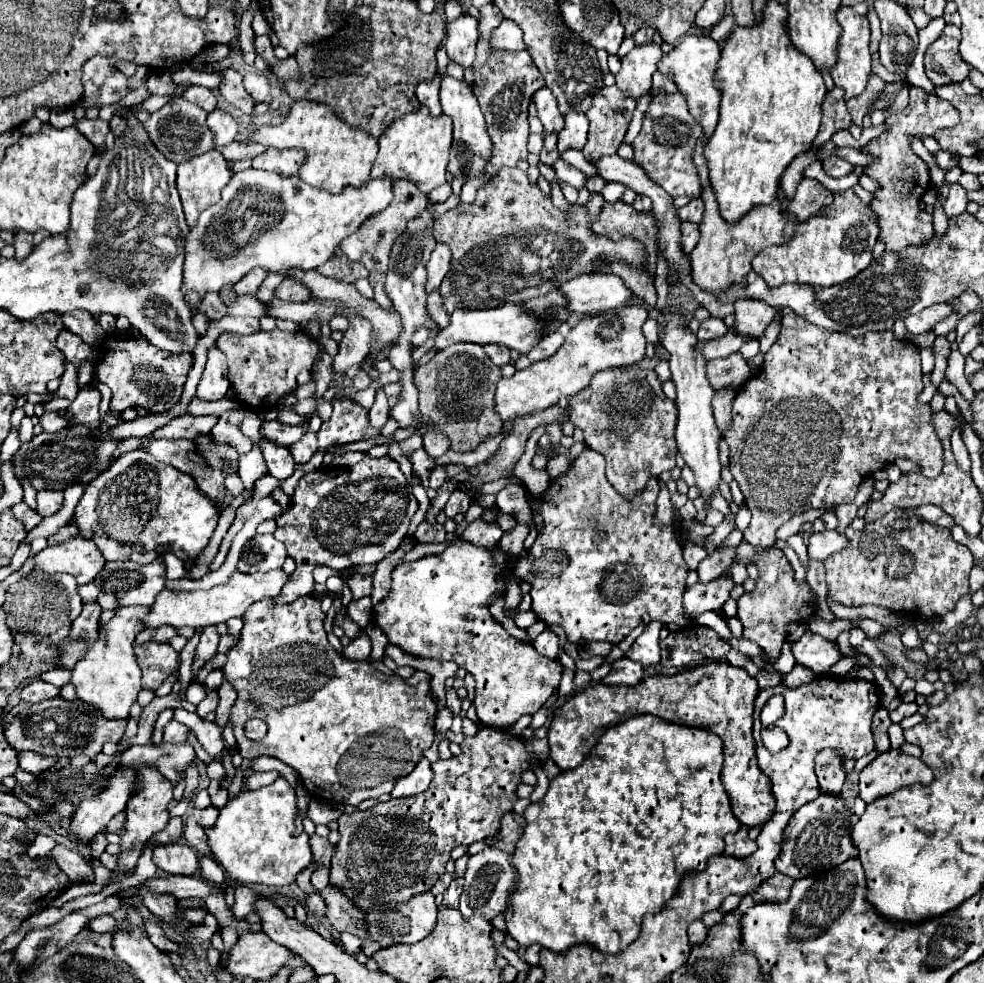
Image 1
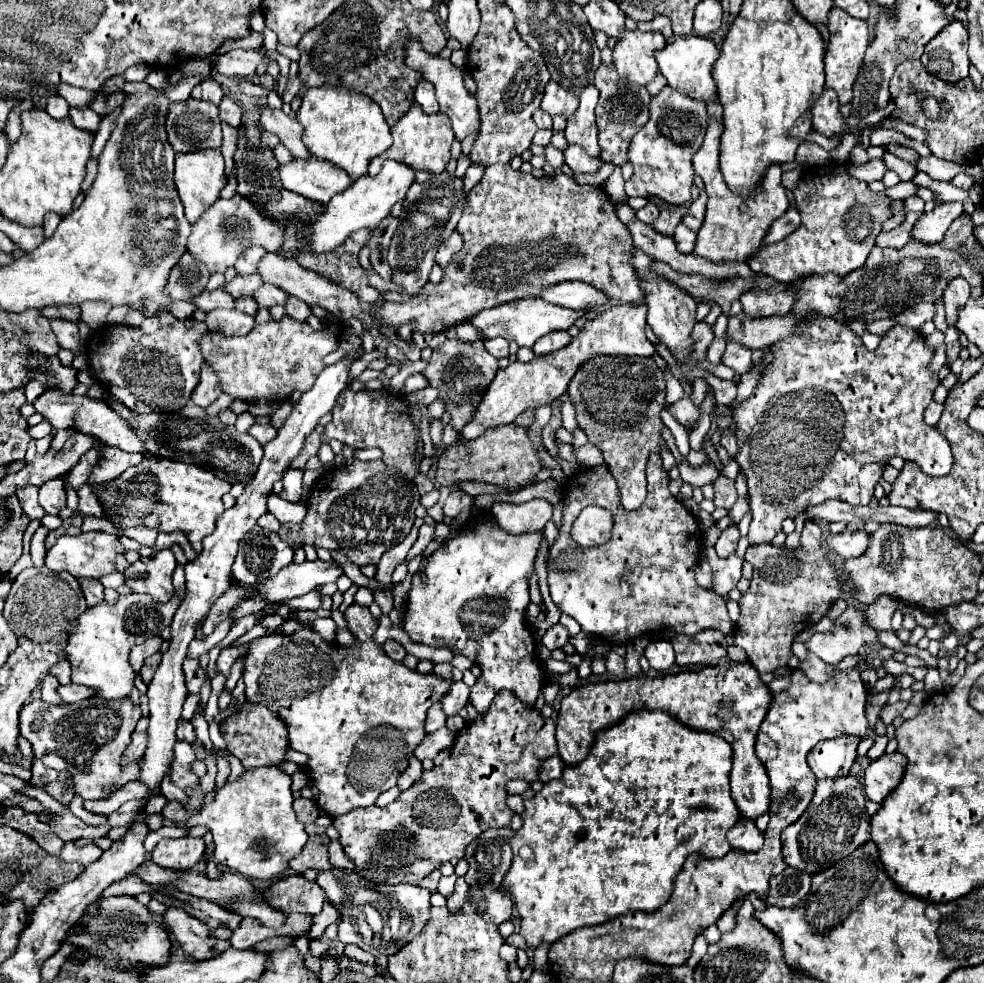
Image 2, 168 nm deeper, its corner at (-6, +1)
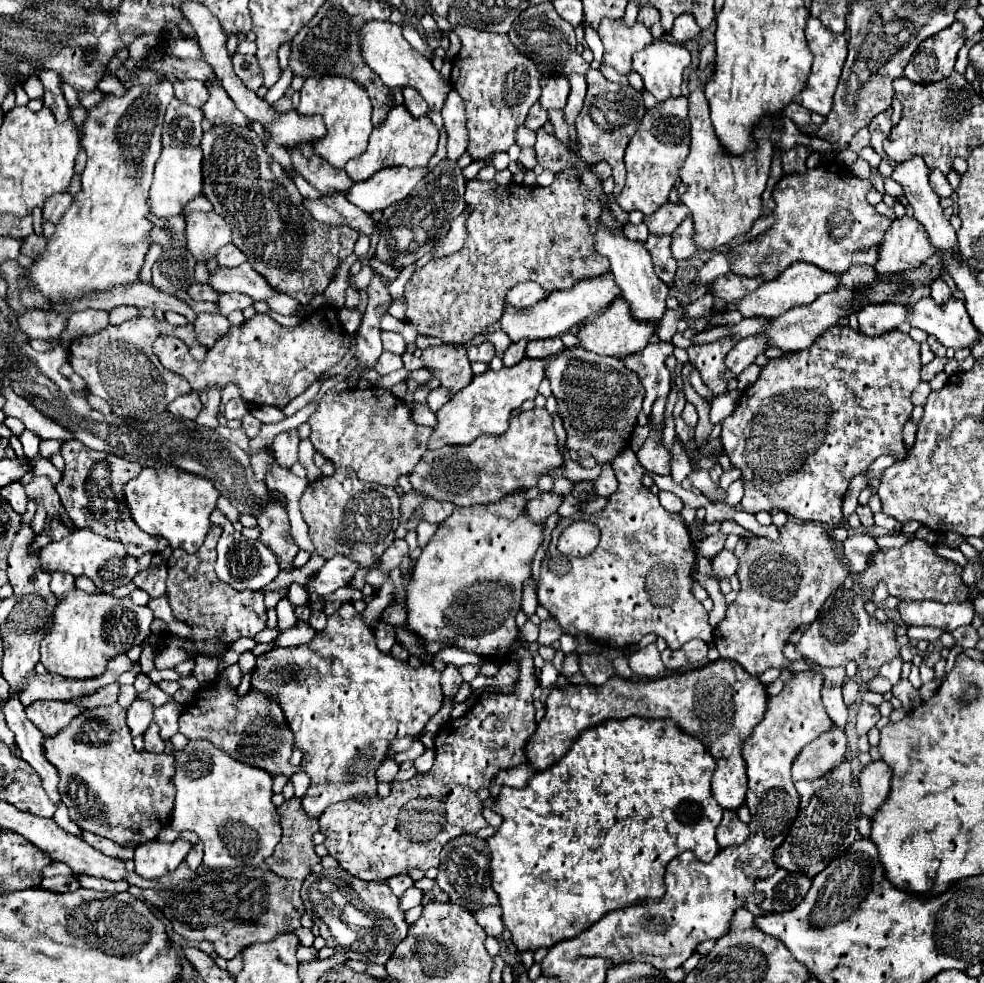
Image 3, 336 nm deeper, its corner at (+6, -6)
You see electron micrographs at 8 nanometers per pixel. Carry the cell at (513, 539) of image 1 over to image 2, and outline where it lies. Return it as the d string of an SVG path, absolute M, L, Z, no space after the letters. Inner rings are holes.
M530 500L524 504L496 502L492 506L492 514L502 530L520 536L544 530L546 522L552 518L552 506L546 500Z

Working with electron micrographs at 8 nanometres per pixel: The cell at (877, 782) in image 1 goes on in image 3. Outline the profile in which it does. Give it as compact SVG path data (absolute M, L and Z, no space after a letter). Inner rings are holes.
M872 761L862 769L860 775L860 811L872 817L878 807L888 799L892 769L884 761Z

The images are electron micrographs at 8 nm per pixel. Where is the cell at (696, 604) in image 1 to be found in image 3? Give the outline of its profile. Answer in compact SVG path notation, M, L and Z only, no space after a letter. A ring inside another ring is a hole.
M722 549L720 555L714 555L712 557L712 573L722 579L722 577L732 577L736 573L736 567L738 567L738 559L732 551L728 549Z

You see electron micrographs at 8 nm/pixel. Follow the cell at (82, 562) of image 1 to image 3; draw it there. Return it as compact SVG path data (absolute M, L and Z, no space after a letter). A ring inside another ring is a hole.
M76 529L72 535L68 535L68 539L48 543L40 551L40 565L48 571L56 571L56 567L60 567L62 571L72 571L74 577L86 575L94 581L94 585L100 591L106 591L106 593L114 591L120 585L130 583L138 573L136 557L128 555L128 551L118 539L108 539L104 535L94 533L92 529Z

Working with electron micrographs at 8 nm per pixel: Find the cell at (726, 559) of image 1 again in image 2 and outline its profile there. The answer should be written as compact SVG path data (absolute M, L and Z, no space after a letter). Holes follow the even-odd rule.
M728 526L728 528L720 534L718 542L714 544L716 554L718 554L720 558L728 558L728 556L732 556L732 554L736 552L736 544L738 544L738 540L740 540L740 532L738 532L738 528L736 528L736 526Z

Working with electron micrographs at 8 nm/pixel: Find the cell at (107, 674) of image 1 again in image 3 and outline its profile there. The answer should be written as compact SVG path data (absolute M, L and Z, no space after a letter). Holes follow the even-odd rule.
M74 589L68 595L58 597L50 629L40 645L40 663L46 667L46 671L62 677L96 677L104 673L108 659L114 655L114 649L124 651L122 645L112 647L106 639L144 639L150 635L152 619L152 611L148 607L136 607L130 599L118 599L110 593L84 593Z

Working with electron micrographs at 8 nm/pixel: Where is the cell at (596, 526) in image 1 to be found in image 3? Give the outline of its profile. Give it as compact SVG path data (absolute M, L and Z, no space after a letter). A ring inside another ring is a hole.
M630 447L622 449L620 455L614 459L614 471L618 477L618 491L610 495L610 501L606 509L600 511L600 515L588 515L588 519L600 527L600 545L594 549L594 553L584 559L574 559L564 557L558 551L556 541L564 527L572 525L572 517L560 519L556 529L552 531L552 541L542 561L542 575L536 591L540 605L546 607L552 617L558 619L564 633L588 633L590 637L604 641L610 647L636 645L646 633L656 633L658 637L664 637L670 649L680 649L690 639L712 641L714 629L708 625L708 613L702 603L698 603L692 595L692 569L696 563L696 549L680 513L668 513L660 505L658 497L642 485L640 479L644 477L644 469L640 467L636 453Z

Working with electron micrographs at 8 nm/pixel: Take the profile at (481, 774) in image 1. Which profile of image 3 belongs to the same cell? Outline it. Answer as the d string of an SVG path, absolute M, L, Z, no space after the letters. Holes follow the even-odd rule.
M520 641L516 647L518 649L512 655L520 667L516 689L512 693L482 693L468 713L464 713L460 719L448 719L434 737L436 759L428 773L418 773L410 781L392 783L388 797L352 797L328 807L320 815L320 831L326 835L324 847L342 869L364 881L384 881L388 877L406 873L412 867L426 871L440 865L440 851L450 839L456 839L464 833L474 835L478 829L488 825L482 817L482 801L476 797L476 789L490 785L498 771L524 763L524 743L532 731L536 731L532 691L538 683L534 679L534 663L526 643ZM504 731L508 731L510 737L500 737Z

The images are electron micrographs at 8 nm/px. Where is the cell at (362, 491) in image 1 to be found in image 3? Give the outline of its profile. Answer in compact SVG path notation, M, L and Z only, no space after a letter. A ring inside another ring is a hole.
M344 467L330 477L312 481L300 497L300 509L310 527L312 543L324 559L340 553L360 563L360 567L370 567L388 549L400 521L400 499L394 487L360 483L356 473Z

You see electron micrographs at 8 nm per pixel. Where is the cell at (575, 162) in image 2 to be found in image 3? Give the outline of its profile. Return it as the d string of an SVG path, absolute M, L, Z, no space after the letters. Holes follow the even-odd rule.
M542 127L536 131L536 159L538 165L550 169L552 173L560 173L568 165L570 151L552 135L548 135Z

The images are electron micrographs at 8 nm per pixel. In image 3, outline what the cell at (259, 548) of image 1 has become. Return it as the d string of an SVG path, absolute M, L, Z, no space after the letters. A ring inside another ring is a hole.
M222 519L222 527L224 527L224 533L218 541L218 561L216 561L218 577L230 587L234 587L236 591L244 591L244 589L258 591L258 589L264 589L268 583L272 583L272 579L280 571L276 567L276 557L272 555L272 551L268 551L260 541L244 539L242 533L234 531L228 519Z

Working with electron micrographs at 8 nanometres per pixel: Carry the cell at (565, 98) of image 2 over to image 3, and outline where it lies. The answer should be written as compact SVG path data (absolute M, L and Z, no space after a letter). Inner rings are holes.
M556 75L556 77L542 77L542 95L540 95L540 105L550 111L550 109L564 109L564 103L568 99L570 83L566 75Z

